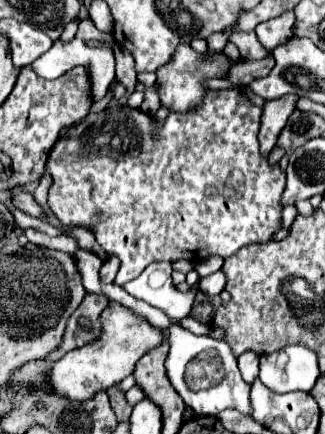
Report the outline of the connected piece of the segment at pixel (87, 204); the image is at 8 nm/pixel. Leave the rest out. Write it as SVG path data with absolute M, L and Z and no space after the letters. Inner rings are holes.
M230 87L230 89L218 89L218 91L208 91L202 99L200 105L196 105L190 111L178 113L178 111L170 111L170 115L156 123L154 117L132 109L128 105L118 105L112 103L108 105L104 111L100 113L88 113L76 127L70 127L52 147L52 151L48 153L48 161L46 161L46 173L52 177L52 185L48 189L48 207L52 209L52 213L62 221L64 227L84 227L90 229L96 237L96 241L106 249L106 253L116 255L120 259L120 269L118 275L114 279L116 285L124 285L132 279L136 279L146 265L154 263L154 261L178 261L178 259L206 259L208 255L220 255L220 257L230 257L232 253L236 253L236 249L248 245L248 243L266 243L272 239L272 235L282 229L282 191L286 185L286 173L280 169L280 165L270 165L266 157L260 159L260 147L258 147L258 131L260 131L260 117L262 117L262 109L252 105L252 101L248 99L248 95L240 89L240 87ZM72 143L106 143L104 147L84 147L82 151L78 149L72 154ZM120 143L138 143L138 149L130 147L130 145L120 145Z

